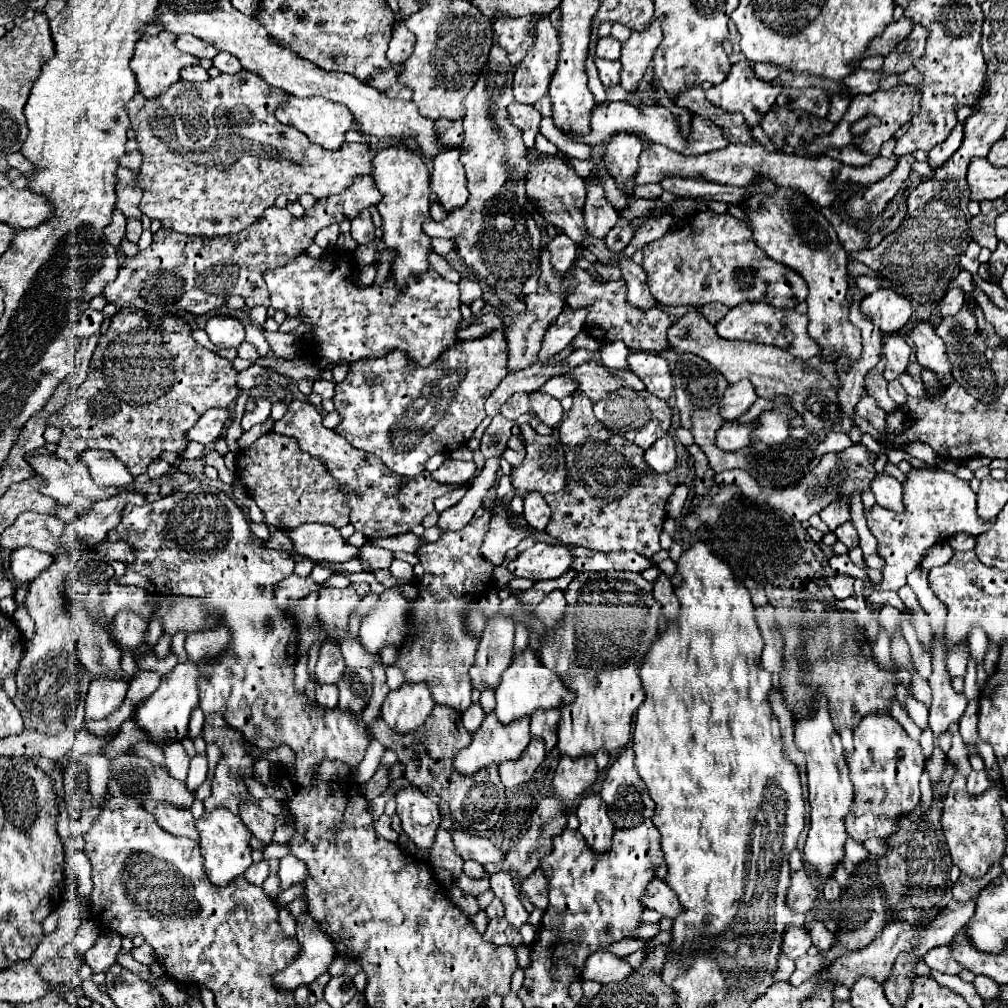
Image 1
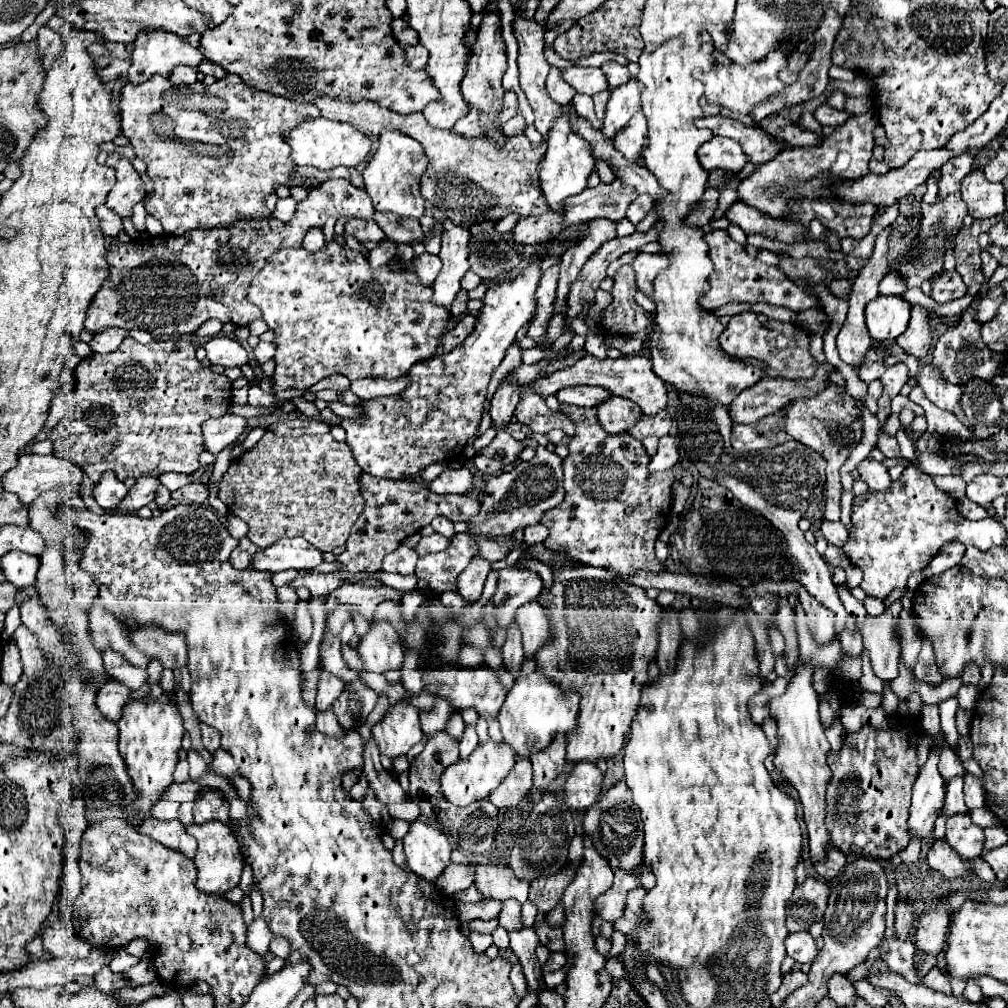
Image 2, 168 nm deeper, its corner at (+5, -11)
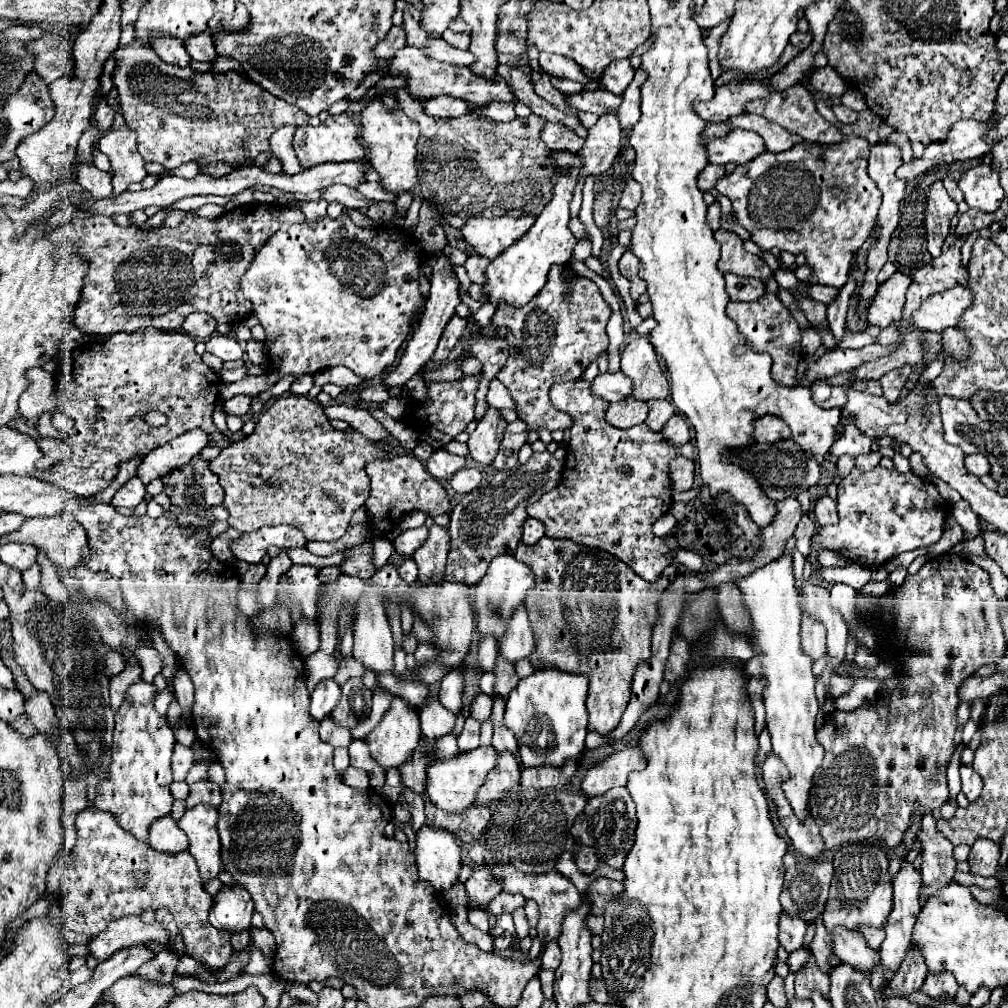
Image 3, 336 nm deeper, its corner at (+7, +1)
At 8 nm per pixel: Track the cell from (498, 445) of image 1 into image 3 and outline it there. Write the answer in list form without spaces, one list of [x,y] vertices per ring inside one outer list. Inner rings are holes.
[[[505,432],[501,448],[499,448],[499,452],[497,452],[491,466],[495,470],[511,470],[511,468],[515,468],[519,464],[517,454],[519,454],[519,448],[525,444],[525,438],[527,438],[527,432],[521,432],[521,434]]]

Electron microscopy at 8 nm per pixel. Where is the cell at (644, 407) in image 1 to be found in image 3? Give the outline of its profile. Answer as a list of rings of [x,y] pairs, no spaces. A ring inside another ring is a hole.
[[[649,400],[649,418],[647,418],[647,426],[653,432],[661,432],[663,424],[667,424],[667,420],[675,414],[675,406],[669,400]]]

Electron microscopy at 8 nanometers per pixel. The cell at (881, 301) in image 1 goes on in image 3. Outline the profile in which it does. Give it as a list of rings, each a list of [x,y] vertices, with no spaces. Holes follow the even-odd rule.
[[[895,272],[887,282],[883,282],[869,306],[869,324],[887,328],[901,320],[905,306],[905,292],[911,286],[911,276]]]

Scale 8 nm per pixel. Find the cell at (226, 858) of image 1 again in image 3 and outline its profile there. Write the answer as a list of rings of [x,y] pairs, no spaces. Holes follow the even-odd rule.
[[[207,804],[187,808],[179,828],[189,836],[189,854],[197,860],[203,882],[217,878],[221,872],[221,844],[217,834],[217,810]]]

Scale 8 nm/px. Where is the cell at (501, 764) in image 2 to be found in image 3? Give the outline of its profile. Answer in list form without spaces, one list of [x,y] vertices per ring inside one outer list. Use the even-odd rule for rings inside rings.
[[[493,746],[489,748],[477,748],[475,752],[463,752],[455,758],[439,760],[435,764],[427,766],[427,796],[429,802],[435,804],[437,808],[443,808],[445,812],[463,812],[465,808],[471,806],[471,802],[477,796],[477,790],[485,784],[485,778],[489,770],[495,766],[497,752]]]

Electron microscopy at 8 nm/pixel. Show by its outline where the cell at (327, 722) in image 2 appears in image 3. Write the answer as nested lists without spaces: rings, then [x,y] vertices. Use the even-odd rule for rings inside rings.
[[[329,716],[321,720],[321,740],[331,746],[347,748],[351,744],[351,730],[337,726]]]

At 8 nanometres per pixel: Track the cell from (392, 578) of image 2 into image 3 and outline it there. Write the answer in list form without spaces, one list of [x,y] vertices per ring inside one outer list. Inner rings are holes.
[[[429,526],[429,538],[425,544],[415,552],[415,562],[419,566],[417,582],[421,586],[439,586],[445,582],[443,568],[447,562],[447,528]]]

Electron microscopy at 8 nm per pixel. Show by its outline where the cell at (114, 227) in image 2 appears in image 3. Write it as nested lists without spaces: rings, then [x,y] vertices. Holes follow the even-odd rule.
[[[77,162],[75,174],[77,174],[77,184],[81,184],[95,200],[113,196],[113,186],[111,186],[113,176],[109,172],[99,170],[95,164]]]

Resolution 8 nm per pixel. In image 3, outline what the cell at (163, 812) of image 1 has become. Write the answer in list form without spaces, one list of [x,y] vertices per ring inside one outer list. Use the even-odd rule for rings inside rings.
[[[165,816],[165,818],[159,818],[157,822],[151,824],[149,846],[155,852],[179,854],[179,852],[185,852],[187,850],[187,836],[177,826],[177,822],[171,820],[171,816]]]

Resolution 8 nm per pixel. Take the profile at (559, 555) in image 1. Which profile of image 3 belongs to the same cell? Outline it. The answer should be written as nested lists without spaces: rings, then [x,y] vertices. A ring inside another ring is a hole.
[[[495,556],[495,560],[491,560],[485,576],[473,586],[473,606],[477,612],[477,634],[479,638],[501,638],[505,628],[507,628],[507,620],[511,618],[511,612],[515,612],[515,608],[519,608],[523,604],[525,592],[533,586],[533,572],[523,566],[523,562],[517,562],[513,556]]]

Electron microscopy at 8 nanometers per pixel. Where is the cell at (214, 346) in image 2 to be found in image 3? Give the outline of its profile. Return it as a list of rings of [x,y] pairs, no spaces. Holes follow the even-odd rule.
[[[219,334],[207,340],[207,352],[215,354],[221,360],[241,360],[243,356],[243,350],[233,336],[219,336]]]

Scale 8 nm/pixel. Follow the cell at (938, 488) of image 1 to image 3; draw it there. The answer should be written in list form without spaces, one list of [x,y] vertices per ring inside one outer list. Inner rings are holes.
[[[875,466],[869,472],[861,472],[859,468],[853,468],[851,474],[843,478],[837,492],[837,512],[839,512],[839,522],[835,526],[821,526],[817,534],[811,538],[811,548],[839,552],[845,558],[873,570],[873,568],[881,568],[887,560],[903,552],[935,544],[943,534],[943,524],[949,512],[949,504],[939,496],[937,488],[931,482],[921,480],[913,472],[899,474],[897,470]]]

